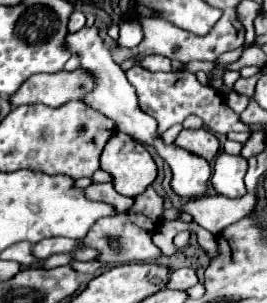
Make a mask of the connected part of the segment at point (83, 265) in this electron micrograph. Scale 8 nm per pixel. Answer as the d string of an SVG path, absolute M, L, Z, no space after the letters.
M91 260L91 262L71 262L71 268L73 270L77 270L77 272L81 272L81 274L95 274L99 268L101 268L103 264L101 262L97 262L97 260Z

